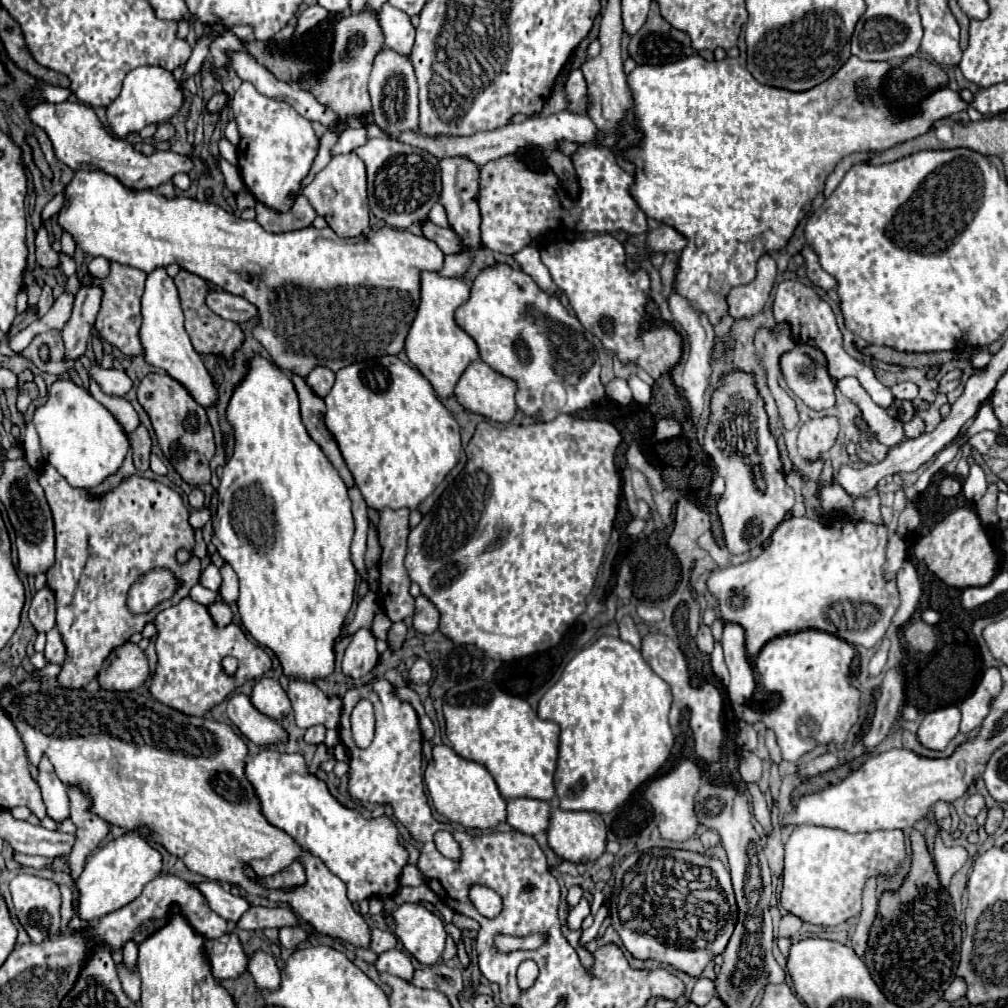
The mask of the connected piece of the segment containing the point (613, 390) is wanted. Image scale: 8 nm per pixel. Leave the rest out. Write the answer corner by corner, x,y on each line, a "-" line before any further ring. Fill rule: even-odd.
616,378
605,389
606,395
620,404
628,405
633,401
632,392
624,380

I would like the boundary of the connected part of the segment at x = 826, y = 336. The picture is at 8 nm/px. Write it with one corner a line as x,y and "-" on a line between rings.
781,281
777,285
777,293
775,293
775,303
773,303
773,315
775,315
775,321
781,323
781,321
787,321
791,325
791,331
793,331
793,339
797,343
805,343
805,345
811,345
811,347
817,347
825,353
827,361
829,361
829,375
833,379
843,379
843,377
855,377
861,387
869,393
869,397
883,409
887,409
891,403
893,403
893,393
889,387
885,387
881,381
877,381
877,377
873,375
873,371
859,363
857,359
853,359
845,349
843,349
843,337
841,337
841,331
837,327
837,321
835,321
835,315
833,315
833,309
829,307
827,301
819,299
819,295
813,291
813,287
805,287
803,283
799,281

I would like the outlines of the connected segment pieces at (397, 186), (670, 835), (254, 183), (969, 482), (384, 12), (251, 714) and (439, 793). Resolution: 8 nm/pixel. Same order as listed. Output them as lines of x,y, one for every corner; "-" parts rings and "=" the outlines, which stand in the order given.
369,139
367,145
355,149
365,161
369,175
369,209
389,227
407,229
427,217
433,203
441,195
441,167
439,159
425,149
417,149
391,139
=
681,761
671,773
653,779
647,789
645,789
645,799
649,801
649,805
653,807
653,815
657,819
659,825
659,833
663,839
669,841
687,841
689,837
695,835
697,831
697,819
695,819
695,811
693,811
693,797
699,791
701,785
701,775
699,775
699,767
693,761
=
243,81
243,85
235,91
231,109
241,135
237,145
237,167
245,187
265,207
277,213
289,211
319,153
319,139
311,127
311,121
303,119
291,105
257,93
257,89
247,81
=
972,455
969,456
968,461
970,472
967,479
965,479
963,493
965,493
965,497
967,497
969,501
979,501
979,499
985,495
985,491
987,491
985,472
977,463
975,463
=
385,3
377,11
377,19
385,35
385,47
409,55
415,41
415,27
411,25
411,19
403,11
391,7
389,3
=
235,693
227,701
227,715
229,719
237,725
237,729
255,745
267,747
271,743
287,741
287,733
283,731
281,725
277,725
273,719
267,715
259,713
249,695
245,693
=
447,745
433,747
431,761
425,767
425,785
429,789
435,809
449,821
471,829
493,829
495,825
505,821
507,803
501,797
491,773
483,765
459,757

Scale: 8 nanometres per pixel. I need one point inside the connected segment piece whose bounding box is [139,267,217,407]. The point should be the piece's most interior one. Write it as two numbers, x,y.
166,345

